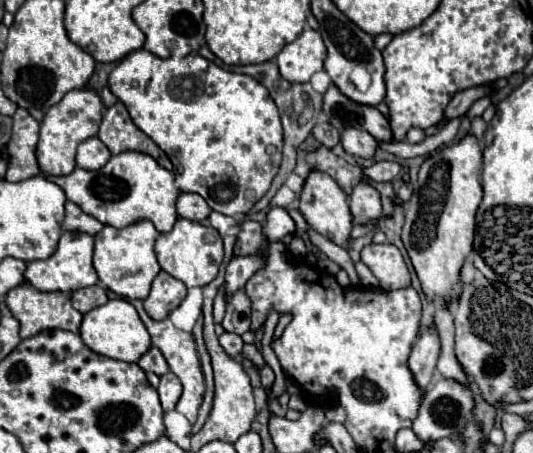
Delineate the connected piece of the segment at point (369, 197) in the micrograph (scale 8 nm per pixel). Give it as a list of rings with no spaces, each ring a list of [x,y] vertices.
[[[368,181],[358,183],[350,195],[350,211],[354,215],[354,223],[366,223],[368,219],[380,217],[382,215],[380,193]]]

